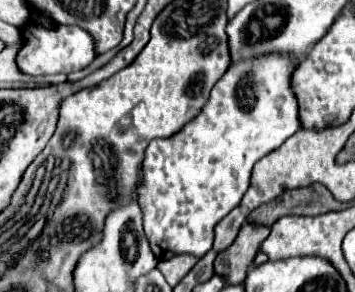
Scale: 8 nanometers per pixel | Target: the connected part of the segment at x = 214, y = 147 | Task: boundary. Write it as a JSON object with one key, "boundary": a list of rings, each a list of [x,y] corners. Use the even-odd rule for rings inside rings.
{"boundary":[[[265,53],[259,57],[251,57],[239,63],[233,63],[229,67],[229,71],[221,77],[221,81],[217,83],[217,87],[213,87],[209,103],[205,105],[205,111],[201,111],[201,115],[197,115],[197,119],[193,119],[193,123],[185,125],[179,135],[173,135],[169,139],[153,139],[153,143],[147,147],[145,153],[145,161],[143,161],[143,183],[139,189],[139,207],[143,211],[143,229],[145,229],[145,237],[151,245],[151,251],[157,255],[157,259],[171,259],[175,255],[181,253],[189,253],[189,255],[197,255],[203,257],[211,247],[213,247],[213,229],[215,225],[231,211],[239,205],[241,197],[245,195],[247,187],[249,187],[249,179],[251,179],[251,169],[253,165],[265,157],[267,153],[271,153],[275,147],[281,147],[293,133],[297,133],[297,129],[301,127],[299,121],[299,103],[295,99],[295,93],[291,89],[291,75],[295,71],[295,67],[299,65],[299,59],[291,57],[291,55],[283,55],[283,53]]]}

